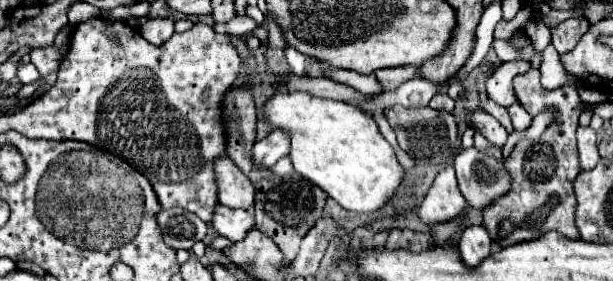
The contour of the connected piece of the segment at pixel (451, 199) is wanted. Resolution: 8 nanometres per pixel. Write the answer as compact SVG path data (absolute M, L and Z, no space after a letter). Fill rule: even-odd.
M446 166L444 170L438 172L430 192L420 204L418 214L426 224L434 224L456 218L458 214L462 214L464 208L466 208L466 200L458 188L456 172L452 166Z

